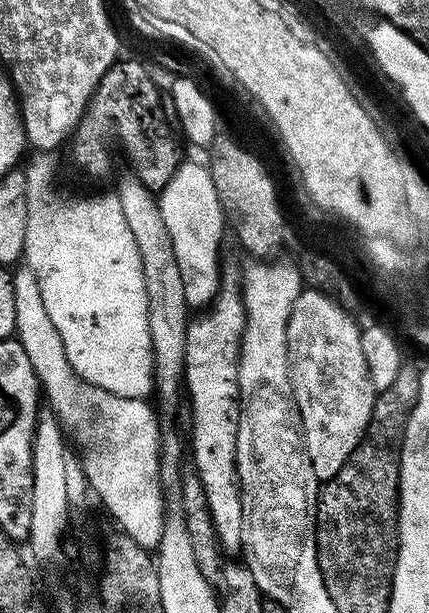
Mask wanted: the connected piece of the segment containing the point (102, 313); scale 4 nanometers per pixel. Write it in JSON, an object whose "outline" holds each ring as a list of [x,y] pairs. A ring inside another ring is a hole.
{"outline":[[[34,153],[25,166],[28,183],[28,221],[24,261],[41,287],[41,298],[61,336],[75,375],[98,388],[130,400],[148,399],[154,391],[154,360],[148,328],[148,291],[137,242],[116,193],[63,200],[55,192],[57,162],[54,153]]]}

